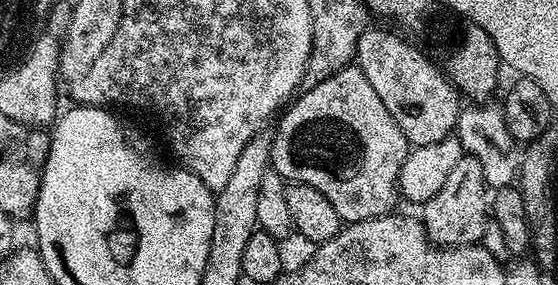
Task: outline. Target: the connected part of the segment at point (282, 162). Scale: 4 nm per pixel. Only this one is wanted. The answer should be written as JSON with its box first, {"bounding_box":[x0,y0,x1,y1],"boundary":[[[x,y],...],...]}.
{"bounding_box":[271,65,410,224],"boundary":[[[358,65],[343,67],[321,83],[312,83],[309,88],[309,91],[301,90],[283,108],[279,116],[280,124],[276,132],[271,132],[271,170],[279,173],[288,183],[301,183],[310,185],[310,189],[318,189],[318,193],[334,205],[334,213],[338,213],[345,224],[393,214],[397,210],[402,161],[410,150],[408,139],[402,129],[398,129],[398,121],[390,117],[390,109],[382,105],[382,97],[378,97],[374,85],[370,85],[366,73],[362,73]]]}

